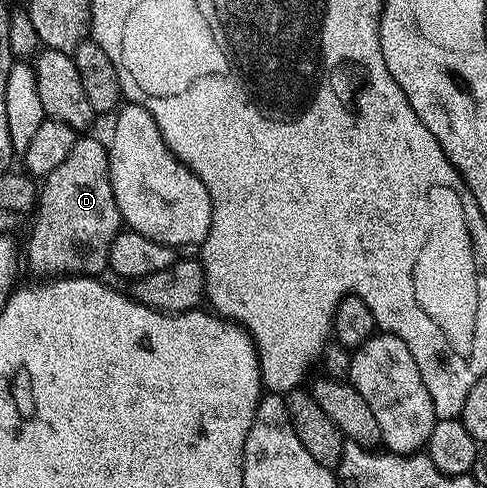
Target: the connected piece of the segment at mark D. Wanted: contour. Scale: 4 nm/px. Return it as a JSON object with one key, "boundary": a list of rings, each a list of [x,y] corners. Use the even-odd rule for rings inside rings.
{"boundary":[[[82,136],[72,144],[72,152],[68,152],[68,156],[64,156],[64,161],[56,168],[52,168],[52,172],[46,175],[40,186],[38,195],[38,205],[36,207],[36,215],[38,214],[38,223],[30,230],[30,239],[24,244],[24,262],[30,265],[30,270],[42,280],[49,280],[55,276],[98,276],[101,270],[107,269],[110,260],[110,249],[112,248],[112,240],[116,240],[116,236],[123,229],[124,223],[120,216],[120,208],[116,208],[116,196],[112,192],[112,180],[110,179],[110,156],[108,146],[105,141],[97,142],[94,138],[86,138],[90,136]]]}

